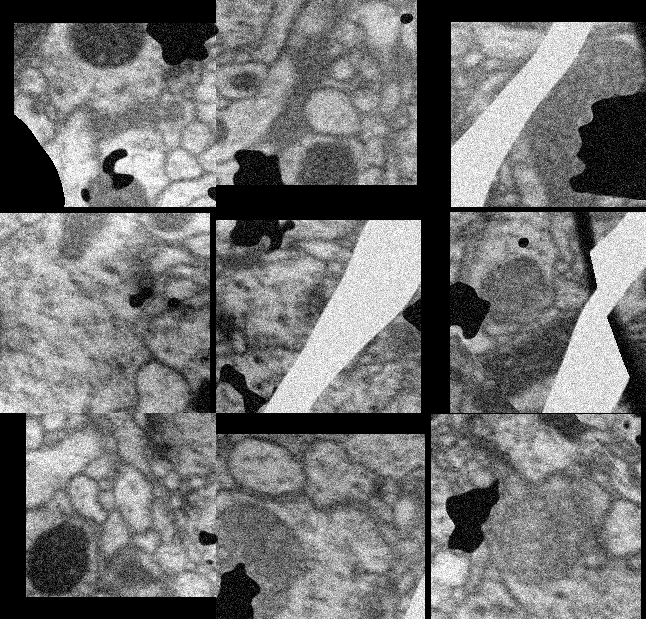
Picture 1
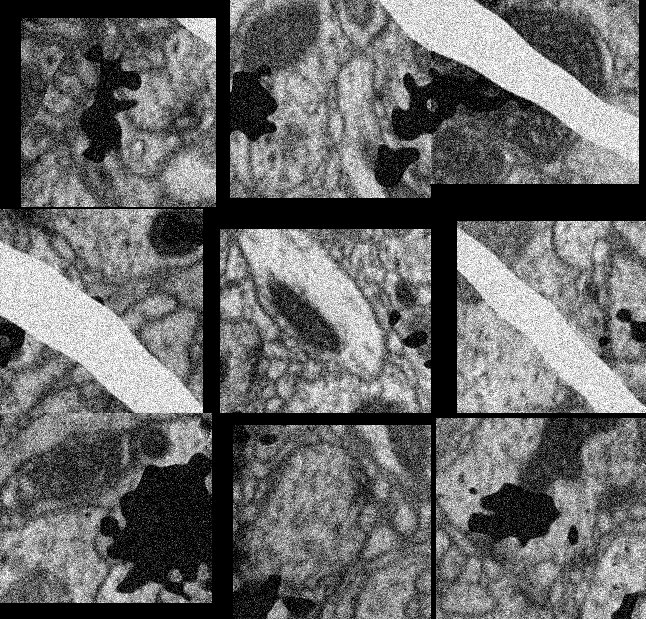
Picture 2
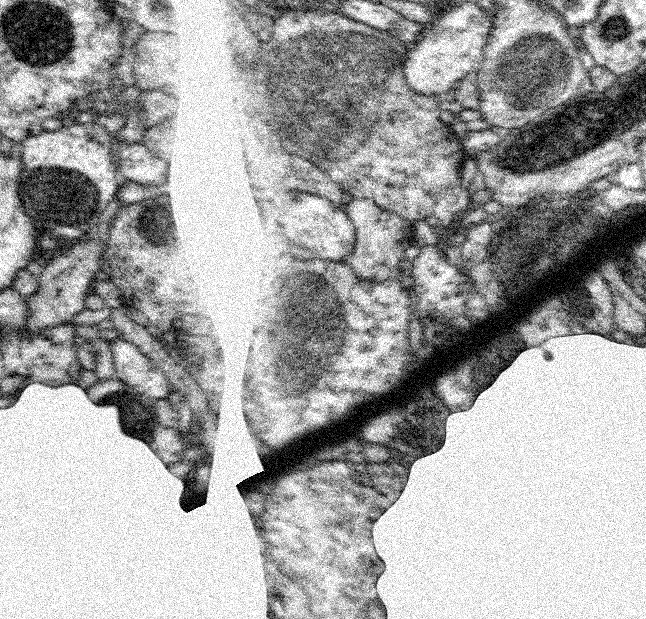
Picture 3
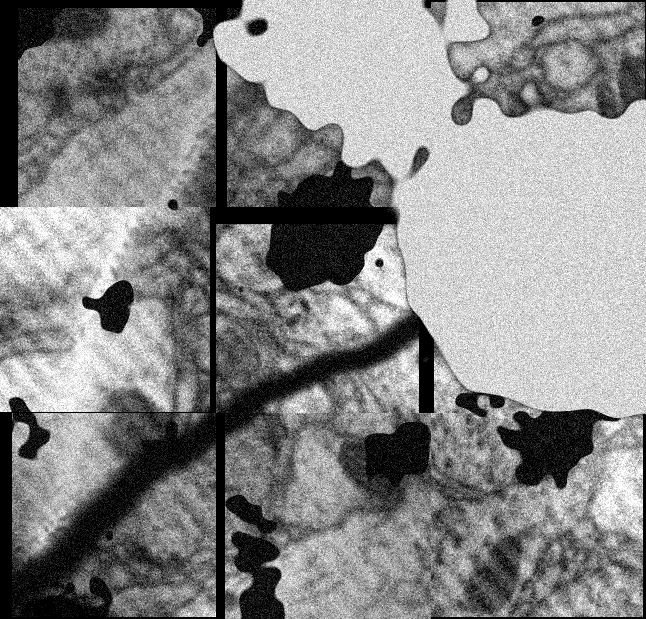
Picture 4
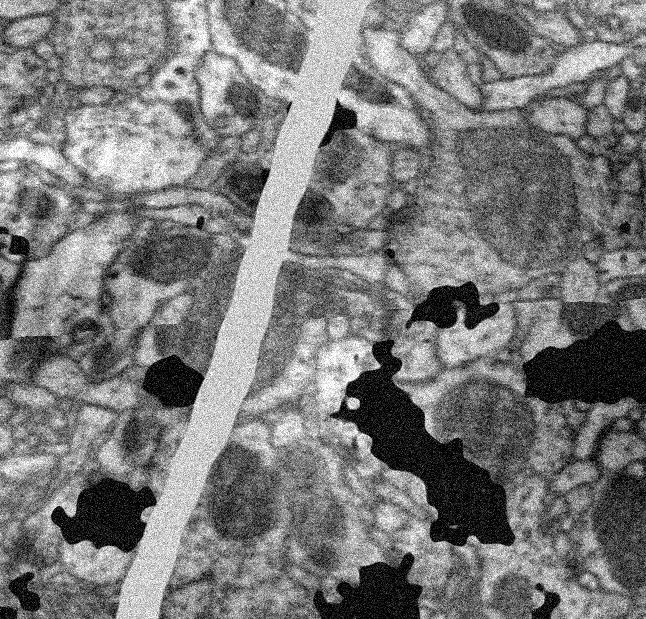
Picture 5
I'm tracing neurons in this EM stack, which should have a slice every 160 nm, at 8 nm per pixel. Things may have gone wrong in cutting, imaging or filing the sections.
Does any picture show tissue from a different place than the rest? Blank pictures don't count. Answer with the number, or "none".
4

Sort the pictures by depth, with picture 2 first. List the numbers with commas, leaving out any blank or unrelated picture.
2, 1, 3, 5

